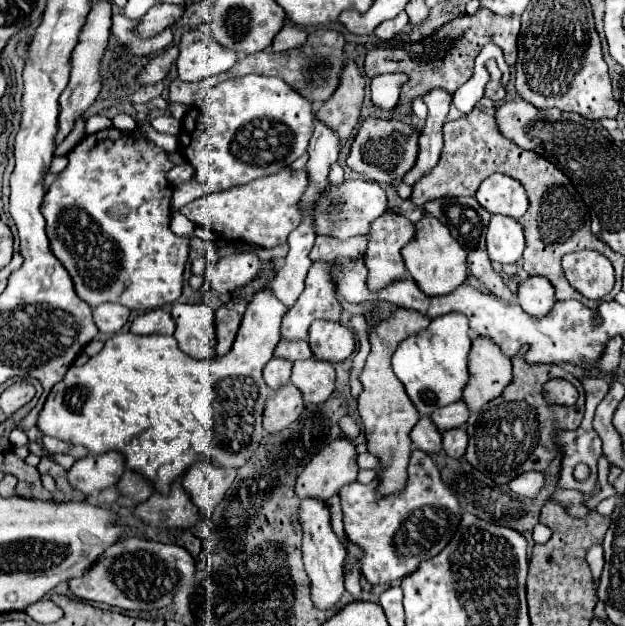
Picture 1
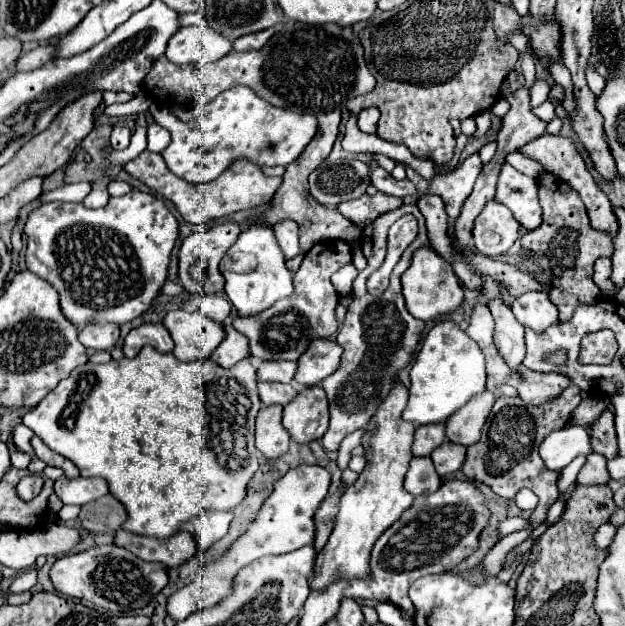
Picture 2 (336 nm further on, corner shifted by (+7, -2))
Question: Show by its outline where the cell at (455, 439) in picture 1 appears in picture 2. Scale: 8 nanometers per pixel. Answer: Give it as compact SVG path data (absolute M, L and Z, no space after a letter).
M446 440L442 446L438 446L432 454L430 454L434 466L436 466L436 472L440 476L446 476L446 474L452 474L456 472L464 460L466 460L466 448L460 446L460 444L452 444L450 440Z

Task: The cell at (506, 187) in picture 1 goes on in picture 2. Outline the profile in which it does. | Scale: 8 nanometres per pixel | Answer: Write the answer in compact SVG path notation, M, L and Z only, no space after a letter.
M502 164L494 200L510 208L514 218L526 228L534 230L542 222L542 210L538 204L538 184L534 178L520 174L510 164Z

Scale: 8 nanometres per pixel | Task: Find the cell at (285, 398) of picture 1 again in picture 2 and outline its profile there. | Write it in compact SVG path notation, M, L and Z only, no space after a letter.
M264 406L256 416L256 448L266 458L280 458L288 452L290 434L282 426L282 406Z

